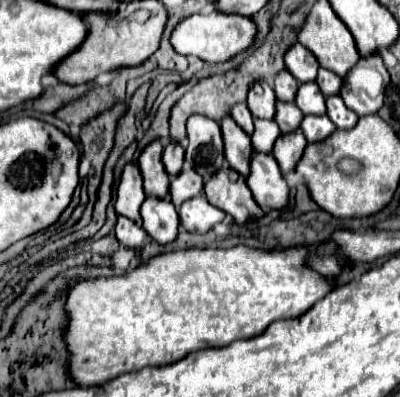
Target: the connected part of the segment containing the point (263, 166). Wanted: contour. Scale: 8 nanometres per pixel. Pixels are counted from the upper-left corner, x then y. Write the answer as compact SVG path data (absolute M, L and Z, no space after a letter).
M253 151L247 175L247 187L263 211L283 209L289 199L289 187L279 173L279 165L271 153Z

